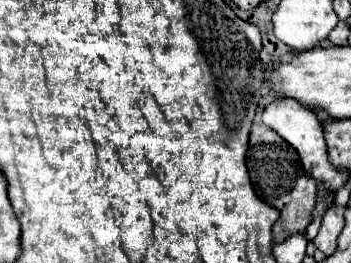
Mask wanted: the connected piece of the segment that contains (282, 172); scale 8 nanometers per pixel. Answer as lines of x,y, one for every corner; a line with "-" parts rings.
255,124
249,138
247,168
257,196
281,212
279,220
273,226
275,242
283,242
293,234
303,234
311,222
311,210
317,202
317,182
303,170
297,152
293,152
293,146
287,144
271,128

